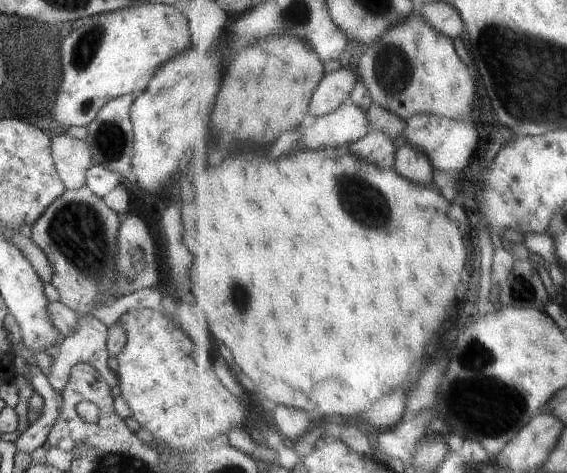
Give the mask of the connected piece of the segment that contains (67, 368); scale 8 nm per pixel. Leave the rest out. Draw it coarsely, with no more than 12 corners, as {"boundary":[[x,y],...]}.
{"boundary":[[92,315],[61,338],[46,377],[62,392],[73,365],[87,364],[111,387],[107,326]]}

